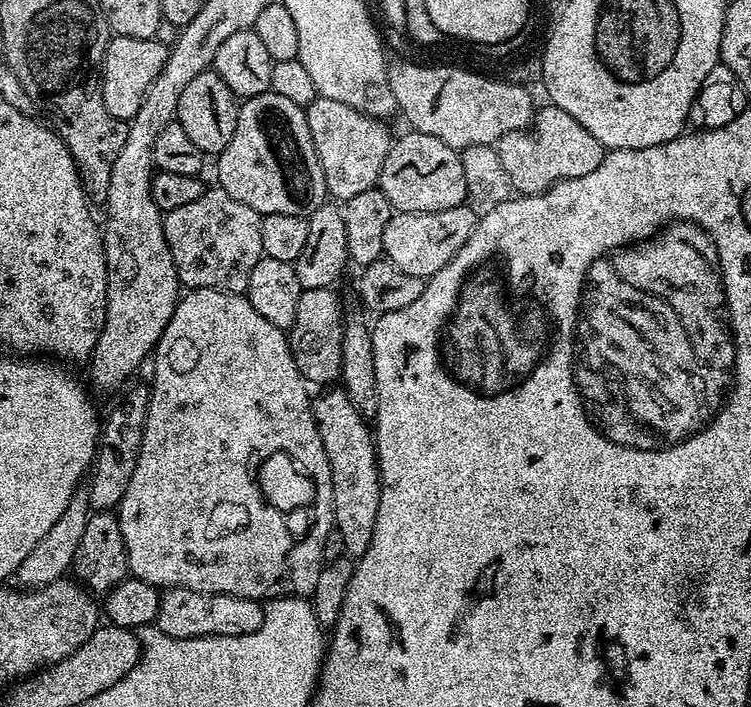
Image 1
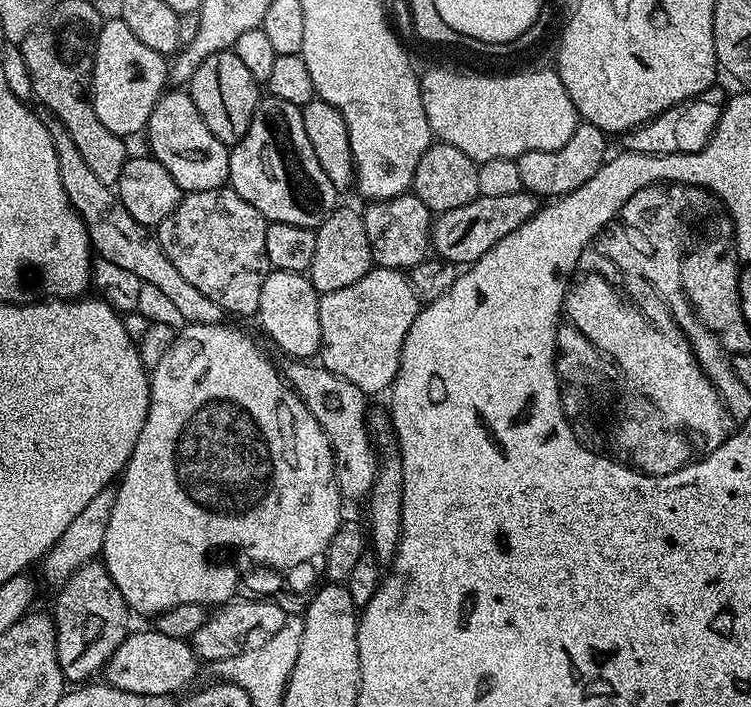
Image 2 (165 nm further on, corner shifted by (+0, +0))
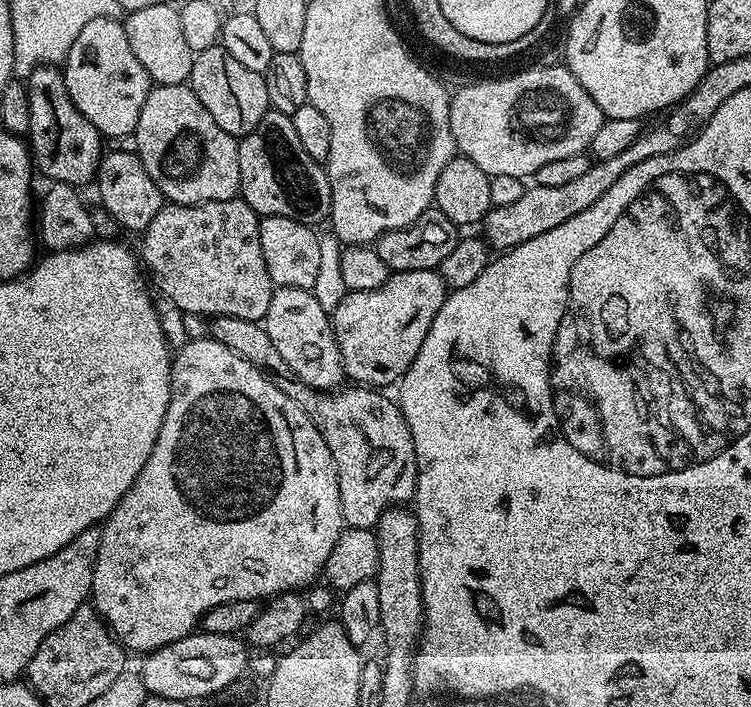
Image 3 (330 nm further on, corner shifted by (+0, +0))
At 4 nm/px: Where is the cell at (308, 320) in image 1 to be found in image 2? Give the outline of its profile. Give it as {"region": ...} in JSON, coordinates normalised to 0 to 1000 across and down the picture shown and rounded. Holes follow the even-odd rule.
{"region":[[[497,376],[486,390],[477,393],[477,399],[471,399],[471,405],[455,405],[455,410],[430,414],[423,433],[425,513],[434,525],[461,535],[461,540],[471,540],[471,546],[486,557],[521,550],[527,539],[527,521],[533,516],[533,488],[561,434],[562,426],[549,409],[547,395],[530,379]]]}

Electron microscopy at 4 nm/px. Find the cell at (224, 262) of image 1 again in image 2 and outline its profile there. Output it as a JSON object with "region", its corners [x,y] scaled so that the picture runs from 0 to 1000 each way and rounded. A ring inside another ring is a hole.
{"region":[[[300,263],[249,273],[232,303],[226,303],[226,308],[217,311],[206,324],[205,332],[213,341],[221,365],[226,365],[232,382],[237,382],[237,388],[242,388],[253,405],[260,405],[264,416],[280,421],[280,427],[290,427],[300,443],[340,448],[346,437],[349,402],[362,382],[354,365],[357,318],[353,306],[333,291],[328,280],[318,277],[308,263]]]}

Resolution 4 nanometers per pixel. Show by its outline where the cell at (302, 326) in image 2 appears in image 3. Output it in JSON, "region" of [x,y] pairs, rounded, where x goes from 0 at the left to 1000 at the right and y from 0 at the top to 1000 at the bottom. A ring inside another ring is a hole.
{"region":[[[368,407],[349,460],[386,523],[414,549],[446,552],[459,536],[455,501],[450,495],[439,443],[409,407]]]}

